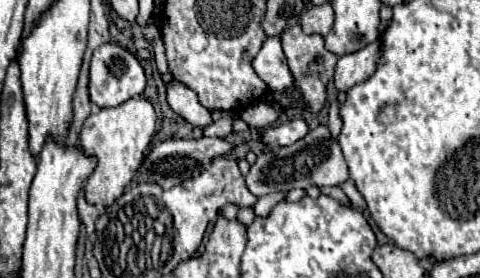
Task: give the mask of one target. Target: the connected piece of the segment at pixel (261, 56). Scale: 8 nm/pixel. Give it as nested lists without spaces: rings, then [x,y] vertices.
[[[267,37],[267,41],[263,43],[261,51],[253,61],[253,69],[269,85],[271,91],[283,91],[295,87],[295,79],[289,71],[279,37]]]

